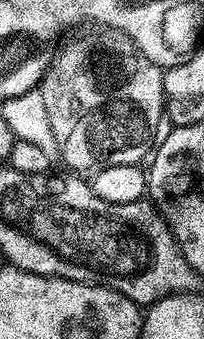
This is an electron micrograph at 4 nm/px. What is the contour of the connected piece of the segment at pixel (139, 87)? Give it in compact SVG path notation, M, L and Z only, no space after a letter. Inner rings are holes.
M122 33L101 36L105 37L81 37L71 42L62 53L60 50L39 86L43 104L47 106L47 123L51 123L60 160L65 160L69 168L66 170L81 175L85 175L88 169L98 171L120 165L140 166L154 148L153 132L157 124L162 123L163 110L166 108L162 66L148 61Z

